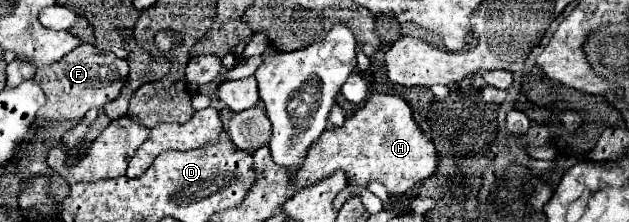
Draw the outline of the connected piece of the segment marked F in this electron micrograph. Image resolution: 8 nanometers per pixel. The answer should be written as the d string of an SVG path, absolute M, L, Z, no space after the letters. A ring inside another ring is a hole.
M82 44L68 52L58 64L42 66L38 68L34 82L40 84L40 88L46 94L46 104L38 110L38 118L42 120L80 120L90 108L102 108L104 104L112 102L118 92L122 90L122 84L128 78L128 62L116 58L110 52L98 50L92 44Z

